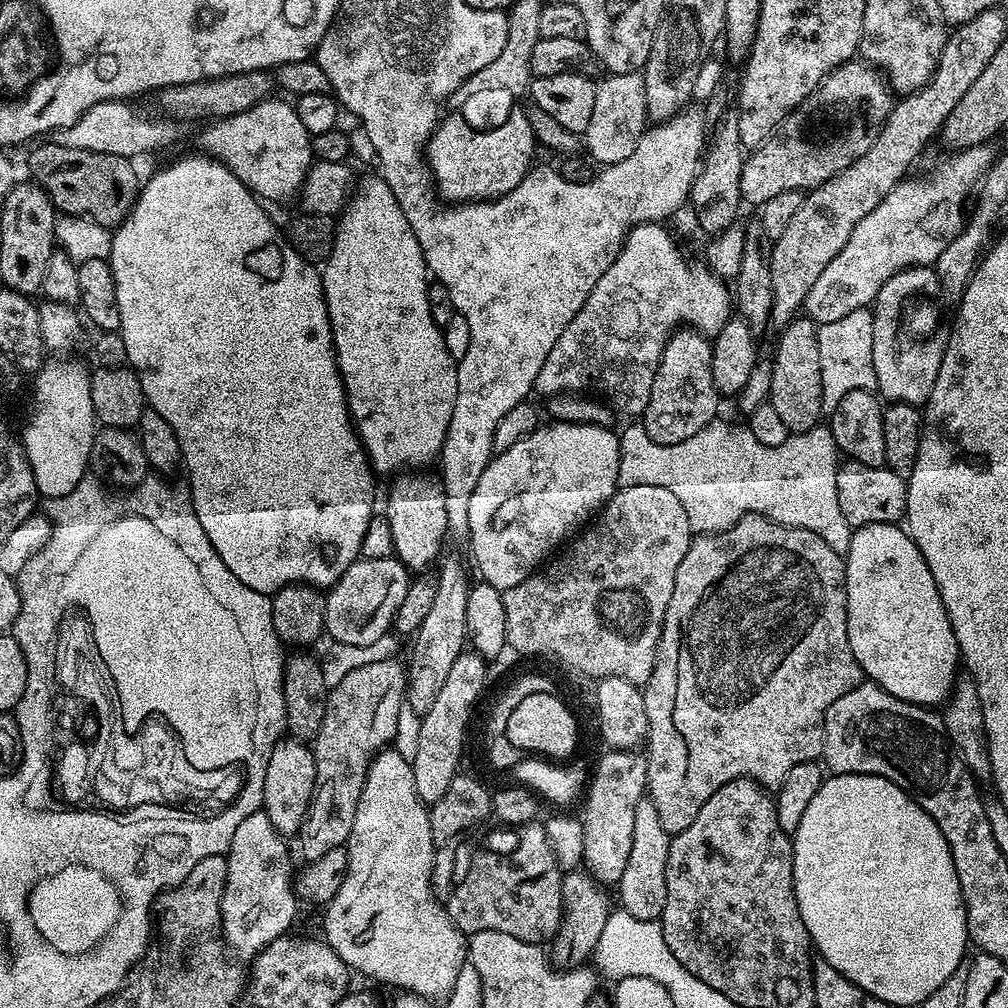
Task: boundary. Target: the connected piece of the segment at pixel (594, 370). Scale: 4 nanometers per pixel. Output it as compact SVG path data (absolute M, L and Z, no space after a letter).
M663 223L638 224L625 236L624 246L618 258L614 258L610 270L598 278L582 310L578 310L570 326L562 330L562 338L554 342L554 350L550 350L536 379L534 392L537 397L547 397L549 394L595 394L597 397L605 396L600 398L606 401L613 413L632 416L628 418L643 417L650 402L650 390L654 386L658 362L672 333L681 326L691 326L695 331L712 338L722 330L722 326L726 326L728 320L733 319L734 296L729 285L703 263L687 264L679 246L672 241L671 234L664 227Z

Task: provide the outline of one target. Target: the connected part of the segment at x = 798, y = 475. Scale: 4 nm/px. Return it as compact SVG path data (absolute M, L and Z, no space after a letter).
M717 418L708 424L702 430L698 430L698 434L694 434L690 438L686 438L677 444L659 444L654 442L646 430L636 422L632 422L625 432L619 433L620 437L620 457L618 458L618 478L620 479L620 488L629 488L630 486L662 486L665 490L670 490L670 494L678 494L678 502L682 502L682 506L686 509L686 518L690 518L690 526L693 533L711 534L713 532L725 532L727 528L733 528L743 516L749 514L754 516L765 516L767 520L772 520L776 524L785 524L788 528L805 528L814 534L818 534L818 538L822 538L826 542L826 546L830 546L830 550L834 550L842 557L847 557L850 550L850 542L852 541L852 533L854 531L846 522L846 518L842 518L842 510L838 506L838 478L836 477L836 469L838 467L838 449L834 438L832 437L832 429L828 426L817 426L806 433L798 433L789 435L786 442L782 442L778 446L771 448L762 442L758 442L758 438L754 438L754 434L748 431L747 427L731 428L728 424L723 424L723 419Z

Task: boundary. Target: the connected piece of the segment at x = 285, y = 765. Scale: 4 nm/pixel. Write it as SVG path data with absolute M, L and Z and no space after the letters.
M281 738L272 748L270 762L266 766L266 782L264 783L264 803L262 810L270 818L274 830L278 830L285 838L292 838L304 825L308 807L314 794L316 781L316 760L312 749L303 740Z

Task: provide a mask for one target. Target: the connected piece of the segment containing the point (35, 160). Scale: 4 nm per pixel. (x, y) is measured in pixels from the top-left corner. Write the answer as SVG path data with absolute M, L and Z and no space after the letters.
M55 142L38 145L28 156L31 179L52 199L57 213L86 216L109 230L128 217L139 197L142 180L136 177L136 168L132 164L135 163L126 156L67 148Z

